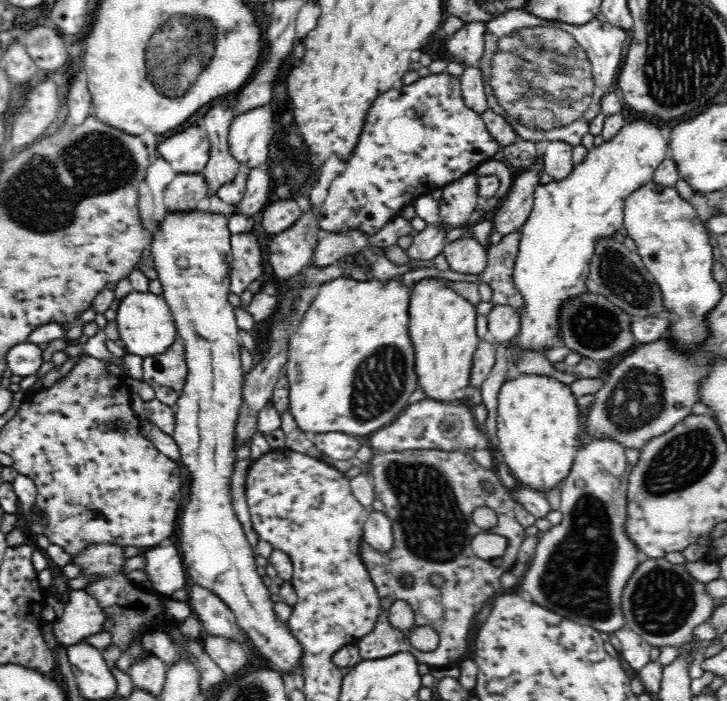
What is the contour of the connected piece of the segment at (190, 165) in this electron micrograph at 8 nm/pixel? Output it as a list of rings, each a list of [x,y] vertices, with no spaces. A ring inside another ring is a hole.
[[[194,123],[158,145],[160,154],[177,174],[202,173],[210,158],[210,148],[210,135],[201,123]]]

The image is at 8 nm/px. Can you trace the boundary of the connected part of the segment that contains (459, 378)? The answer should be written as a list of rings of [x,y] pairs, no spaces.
[[[426,277],[414,283],[408,303],[409,328],[416,348],[416,372],[426,396],[440,401],[464,398],[469,393],[473,356],[480,339],[476,329],[477,308],[450,282]]]

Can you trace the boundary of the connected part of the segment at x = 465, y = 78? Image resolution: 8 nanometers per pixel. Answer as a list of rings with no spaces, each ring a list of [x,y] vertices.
[[[478,65],[469,66],[461,75],[463,98],[466,105],[475,112],[482,114],[489,110],[488,96],[485,93],[485,84],[488,83],[488,74]]]

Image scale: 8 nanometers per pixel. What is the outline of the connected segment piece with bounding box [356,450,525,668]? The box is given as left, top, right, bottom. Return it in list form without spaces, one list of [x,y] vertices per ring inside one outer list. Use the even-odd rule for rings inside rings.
[[[404,450],[390,454],[375,453],[368,466],[375,484],[374,494],[384,503],[384,512],[393,523],[394,546],[382,552],[364,540],[360,543],[361,560],[376,588],[381,608],[376,628],[357,642],[360,657],[362,661],[374,661],[407,651],[414,654],[421,664],[432,668],[458,665],[468,654],[468,627],[472,617],[480,611],[487,598],[491,600],[502,589],[500,578],[518,561],[519,548],[525,540],[525,529],[514,514],[512,491],[502,485],[496,472],[483,469],[470,454],[462,452]],[[480,480],[492,482],[495,493],[485,493]],[[479,506],[487,506],[496,512],[499,519],[496,528],[480,529],[472,521],[472,514]],[[478,533],[498,534],[506,539],[508,544],[501,564],[494,565],[490,560],[476,556],[471,545]],[[400,574],[412,574],[416,586],[404,590],[396,580]],[[396,600],[410,604],[415,616],[414,627],[434,622],[420,611],[424,600],[436,600],[442,605],[443,621],[432,624],[440,633],[440,645],[433,653],[417,650],[406,640],[402,630],[397,630],[389,622],[386,617],[388,609]]]

